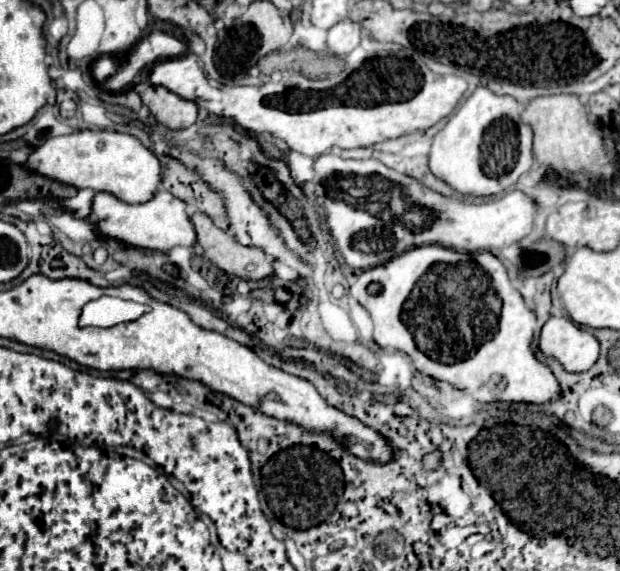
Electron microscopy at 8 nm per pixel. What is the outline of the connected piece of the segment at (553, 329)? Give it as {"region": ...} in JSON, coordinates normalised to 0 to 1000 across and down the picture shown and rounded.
{"region":[[[890,553],[871,581],[871,613],[877,623],[894,623],[916,651],[942,651],[961,637],[968,599],[926,560]]]}

